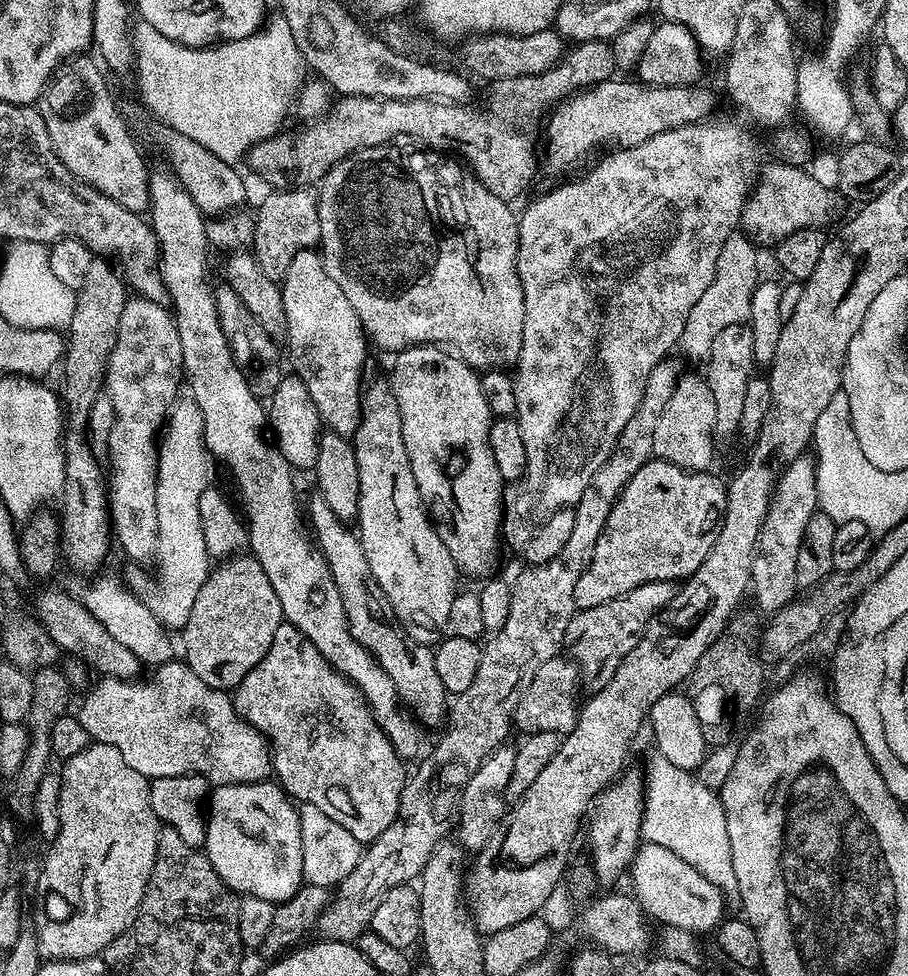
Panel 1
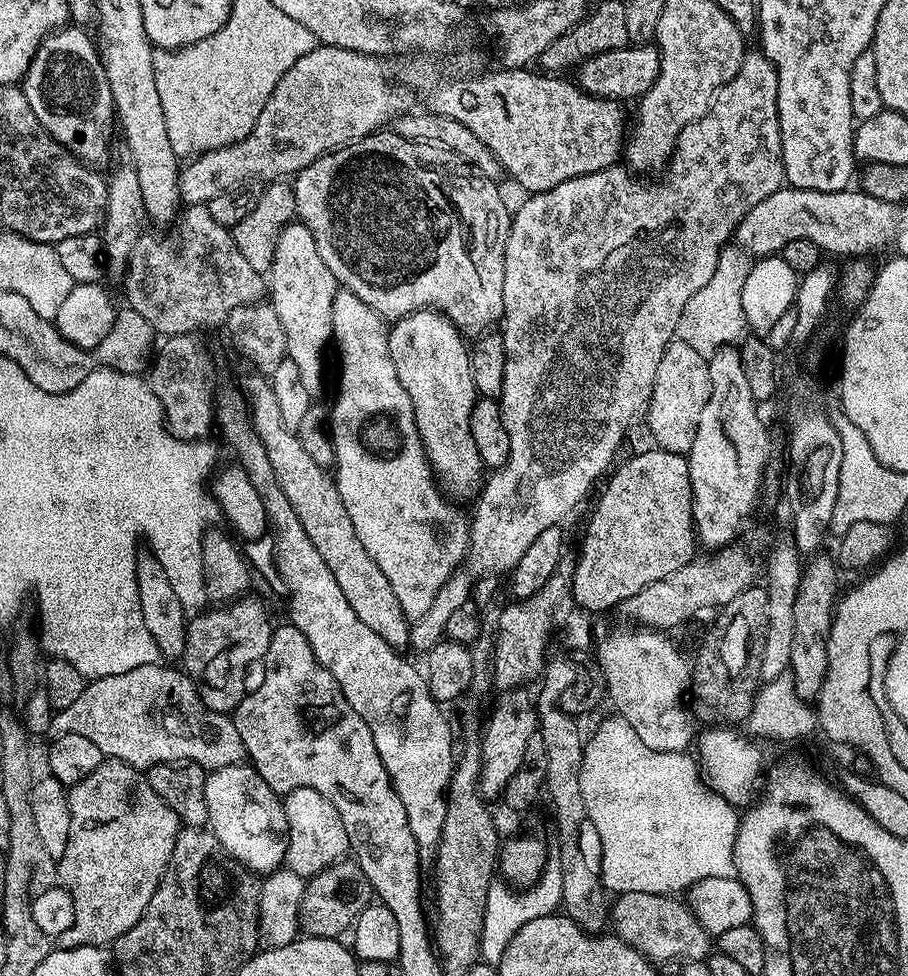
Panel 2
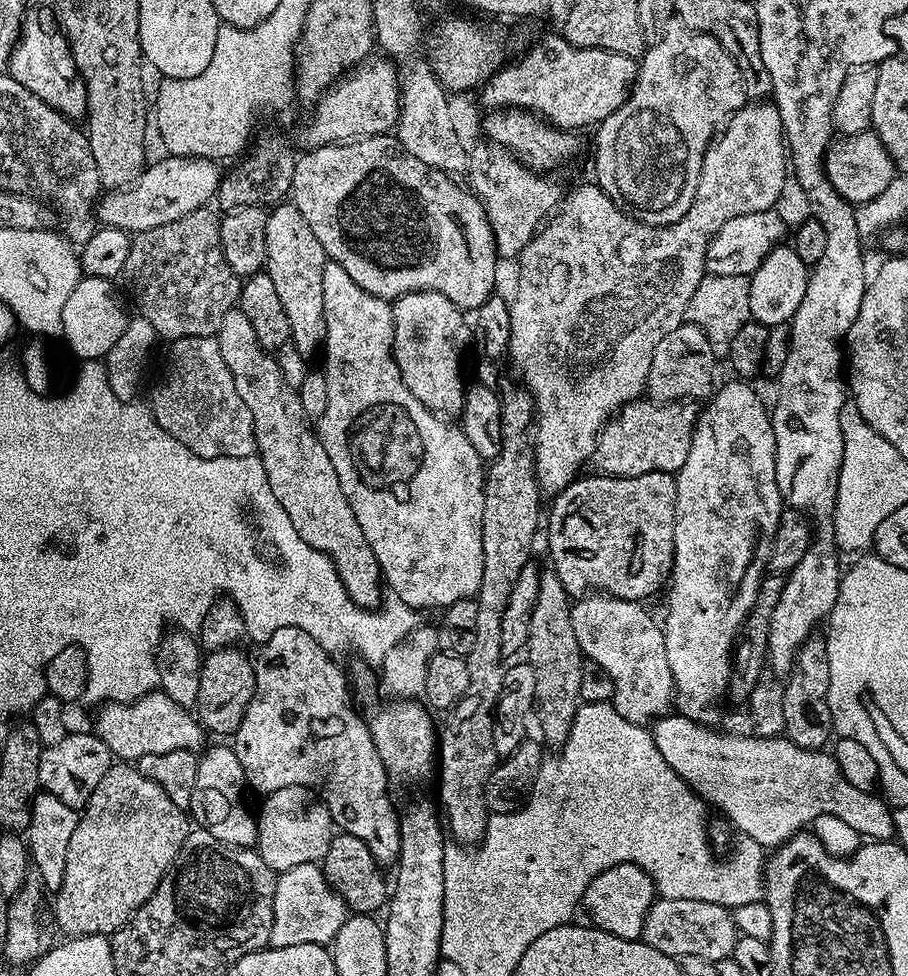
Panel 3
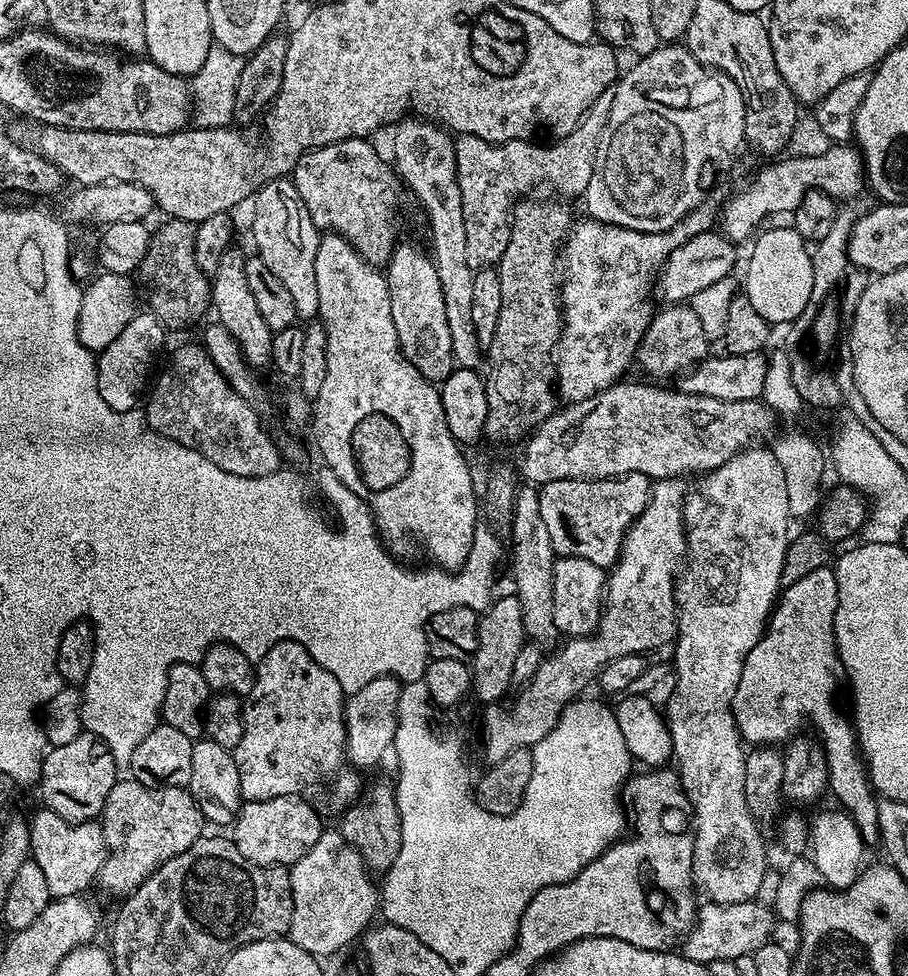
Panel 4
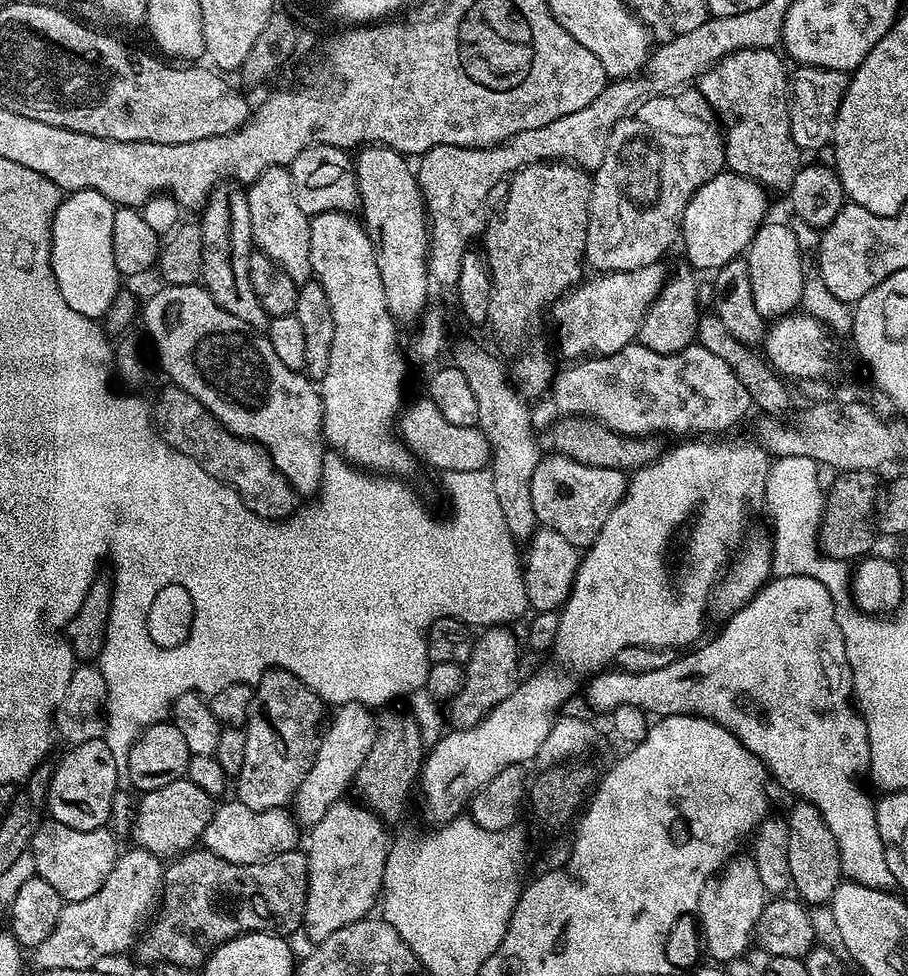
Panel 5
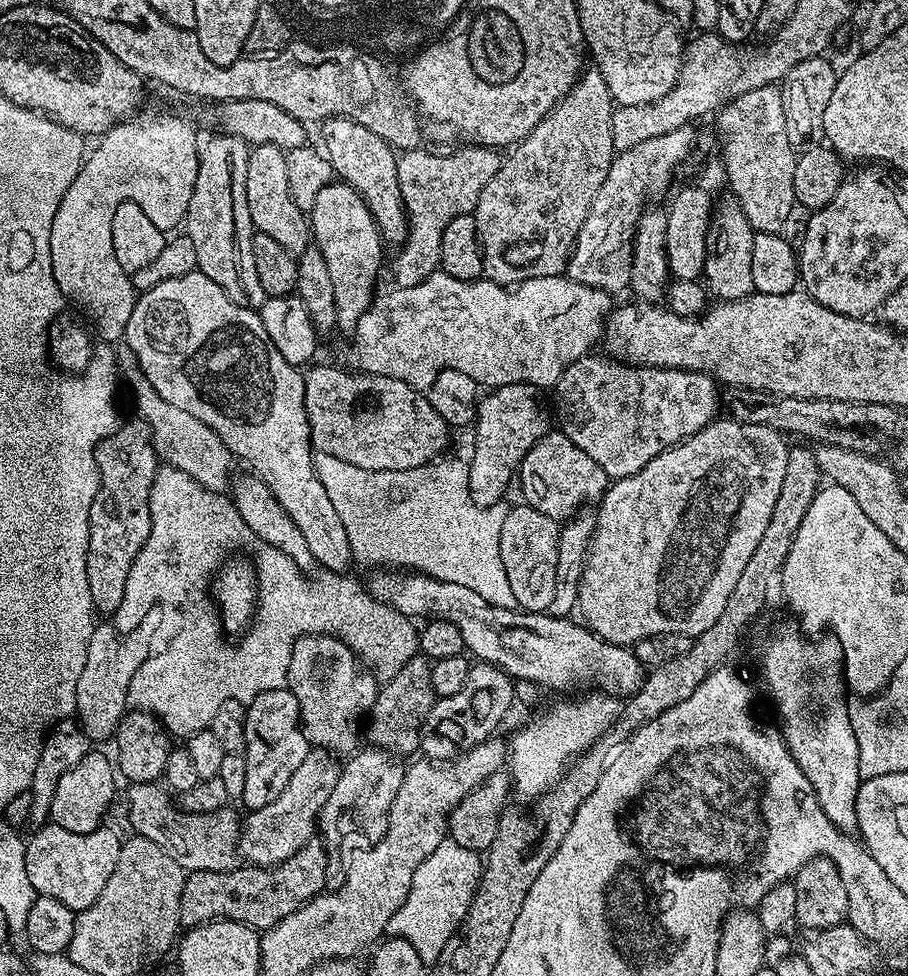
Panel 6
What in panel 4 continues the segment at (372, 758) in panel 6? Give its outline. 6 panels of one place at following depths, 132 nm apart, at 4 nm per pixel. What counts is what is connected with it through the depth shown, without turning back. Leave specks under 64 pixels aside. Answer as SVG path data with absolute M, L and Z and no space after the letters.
M339 830L321 831L318 842L314 842L314 846L310 846L310 850L306 854L302 854L302 858L298 858L296 864L291 865L288 877L290 878L290 890L294 898L294 914L290 916L290 926L288 927L287 939L293 940L298 946L302 946L302 950L306 950L312 956L317 958L325 958L324 956L332 956L335 952L340 952L352 939L359 937L373 923L372 915L378 912L378 888L372 885L373 877L370 875L369 868L364 864L363 858L360 856L359 847L351 845L350 842L342 836Z

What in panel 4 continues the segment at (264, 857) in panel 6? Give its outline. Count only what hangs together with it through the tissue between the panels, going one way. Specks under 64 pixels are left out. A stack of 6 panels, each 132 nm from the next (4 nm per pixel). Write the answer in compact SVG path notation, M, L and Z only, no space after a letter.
M393 676L378 677L347 697L344 706L344 729L348 735L346 760L349 765L365 770L364 768L374 767L387 752L389 755L396 733L396 711L401 687L401 682Z

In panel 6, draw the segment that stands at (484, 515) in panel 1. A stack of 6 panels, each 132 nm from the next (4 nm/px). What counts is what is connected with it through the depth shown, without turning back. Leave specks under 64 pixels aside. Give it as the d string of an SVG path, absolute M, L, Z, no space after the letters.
M333 116L323 121L324 144L322 151L332 164L332 171L343 183L349 184L366 202L370 214L380 231L385 245L399 246L408 237L408 215L402 202L402 190L398 190L397 149L388 144L374 130L366 130L344 116Z

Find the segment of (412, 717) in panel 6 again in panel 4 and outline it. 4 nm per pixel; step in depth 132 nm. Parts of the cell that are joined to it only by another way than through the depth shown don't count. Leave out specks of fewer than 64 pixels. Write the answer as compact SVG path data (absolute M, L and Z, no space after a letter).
M389 779L378 780L369 787L367 785L361 796L339 815L338 820L338 830L351 845L359 847L360 856L369 871L374 874L387 872L394 864L402 844L395 785Z

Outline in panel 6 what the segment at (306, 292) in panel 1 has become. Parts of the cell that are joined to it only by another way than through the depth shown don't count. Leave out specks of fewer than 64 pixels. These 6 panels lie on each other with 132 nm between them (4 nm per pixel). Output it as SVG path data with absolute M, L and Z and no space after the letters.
M257 144L249 151L246 162L246 206L250 206L250 218L256 232L274 238L291 256L301 256L307 248L313 247L312 226L306 219L306 213L290 198L290 185L286 175L285 149L273 144Z

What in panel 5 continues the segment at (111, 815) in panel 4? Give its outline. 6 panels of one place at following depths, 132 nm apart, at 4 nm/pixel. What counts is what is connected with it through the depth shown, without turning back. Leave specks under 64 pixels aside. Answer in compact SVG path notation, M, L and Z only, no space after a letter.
M183 779L170 782L170 786L162 786L153 792L143 793L139 797L140 805L136 808L136 821L132 824L132 836L135 847L145 848L147 852L153 852L155 856L161 858L172 858L177 854L183 854L195 849L201 843L206 826L210 822L214 811L214 798L202 790L193 780Z

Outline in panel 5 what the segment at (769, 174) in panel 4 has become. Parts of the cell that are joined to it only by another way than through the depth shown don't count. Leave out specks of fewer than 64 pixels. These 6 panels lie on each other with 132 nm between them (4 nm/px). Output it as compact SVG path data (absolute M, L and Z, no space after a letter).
M722 171L706 182L686 202L686 210L680 216L679 239L684 240L684 256L693 269L715 270L726 262L743 257L752 243L754 234L765 223L768 212L768 196L764 185L736 172Z

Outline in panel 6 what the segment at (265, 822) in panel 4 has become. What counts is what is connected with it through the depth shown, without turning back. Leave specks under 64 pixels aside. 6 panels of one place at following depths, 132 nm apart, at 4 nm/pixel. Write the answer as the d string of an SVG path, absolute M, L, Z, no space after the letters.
M153 782L132 784L129 787L128 820L132 823L131 831L162 846L162 850L166 850L166 854L170 854L170 858L174 858L174 862L178 862L185 873L231 872L237 867L242 820L236 817L233 807L227 806L213 812L178 810L173 797L163 787L160 789L160 786Z

